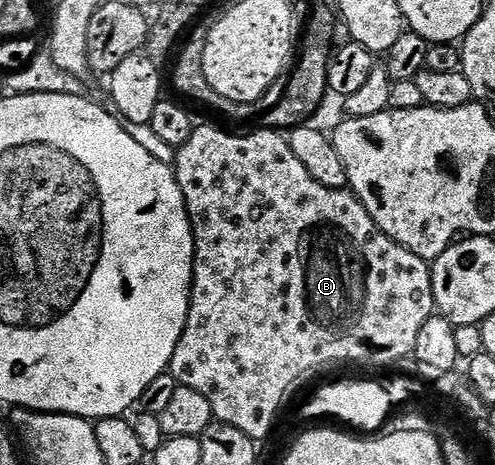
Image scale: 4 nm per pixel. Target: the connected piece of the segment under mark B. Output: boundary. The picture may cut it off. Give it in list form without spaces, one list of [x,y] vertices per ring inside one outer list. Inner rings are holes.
[[[199,125],[196,126],[195,131],[189,137],[189,141],[185,141],[185,145],[176,150],[173,170],[177,185],[181,185],[181,193],[185,197],[185,205],[191,218],[191,228],[195,238],[195,268],[193,269],[193,281],[191,282],[191,307],[187,310],[187,320],[185,321],[185,329],[181,333],[181,341],[177,341],[177,349],[173,349],[169,373],[178,381],[179,386],[197,389],[197,393],[204,395],[208,399],[209,405],[213,405],[213,413],[218,422],[233,425],[233,429],[241,429],[241,433],[245,433],[249,438],[262,441],[274,429],[275,418],[278,417],[279,410],[282,409],[283,402],[286,401],[287,394],[291,391],[291,386],[298,381],[299,371],[311,371],[314,367],[325,366],[326,363],[395,363],[398,359],[405,358],[406,355],[408,358],[417,345],[417,333],[421,333],[421,325],[425,325],[425,321],[429,321],[429,317],[436,314],[436,310],[435,298],[433,297],[433,281],[431,280],[431,263],[426,259],[417,257],[417,253],[413,253],[391,240],[375,224],[373,217],[365,209],[365,205],[350,190],[329,189],[325,185],[321,185],[321,181],[313,181],[313,177],[309,177],[309,169],[305,169],[305,165],[301,165],[301,161],[297,161],[293,149],[287,144],[286,134],[275,129],[258,130],[253,132],[252,135],[229,135],[219,127],[203,127],[203,125]]]

